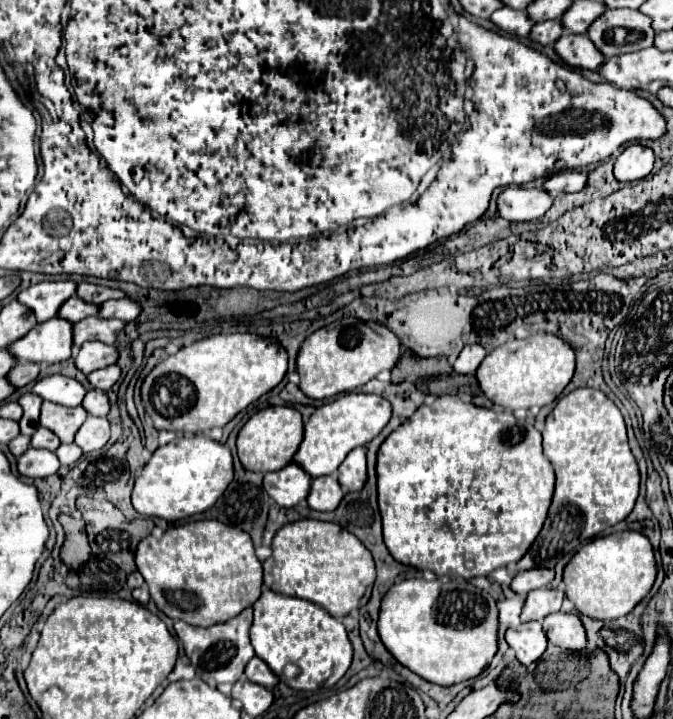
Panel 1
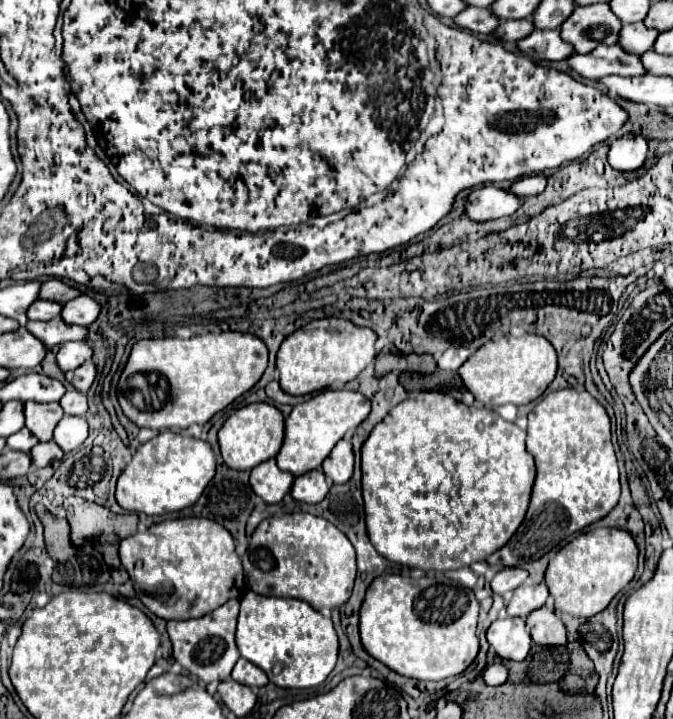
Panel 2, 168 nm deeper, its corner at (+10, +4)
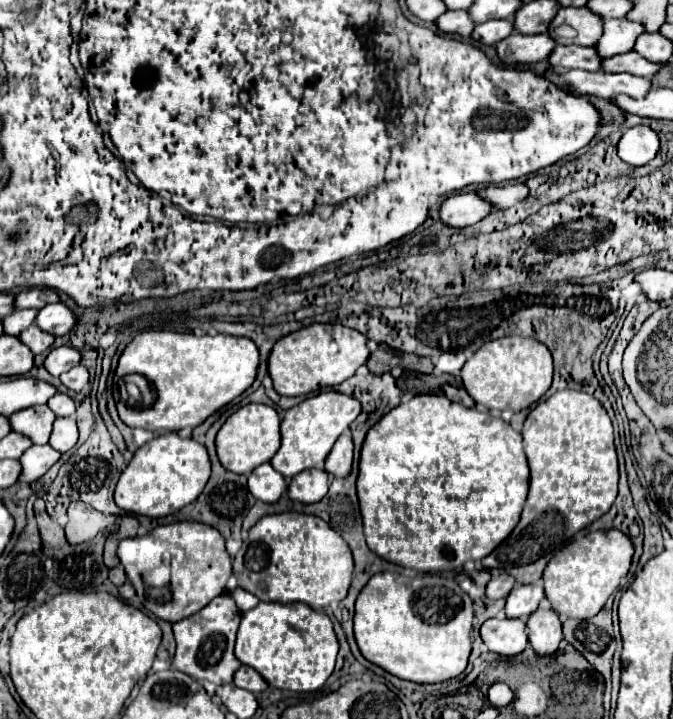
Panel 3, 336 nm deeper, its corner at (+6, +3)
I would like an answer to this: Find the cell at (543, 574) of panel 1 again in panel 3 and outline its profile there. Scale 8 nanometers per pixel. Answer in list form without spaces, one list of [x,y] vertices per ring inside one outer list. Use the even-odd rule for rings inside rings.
[[[498,574],[496,578],[492,578],[486,586],[486,596],[496,600],[496,598],[506,598],[510,594],[510,590],[514,588],[514,578],[510,574]]]

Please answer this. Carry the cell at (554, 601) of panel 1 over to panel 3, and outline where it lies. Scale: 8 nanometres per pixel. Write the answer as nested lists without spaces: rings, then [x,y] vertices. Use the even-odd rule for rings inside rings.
[[[528,584],[516,586],[506,598],[506,616],[508,618],[528,618],[544,598],[544,586]]]

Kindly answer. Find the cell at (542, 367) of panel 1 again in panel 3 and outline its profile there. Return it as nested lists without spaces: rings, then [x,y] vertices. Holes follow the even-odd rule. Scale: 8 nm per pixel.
[[[504,336],[500,340],[492,340],[484,344],[462,368],[462,382],[468,394],[478,402],[484,404],[488,410],[514,410],[520,412],[534,402],[538,402],[546,390],[552,384],[552,354],[542,342],[536,342],[536,338],[520,338],[520,336]]]

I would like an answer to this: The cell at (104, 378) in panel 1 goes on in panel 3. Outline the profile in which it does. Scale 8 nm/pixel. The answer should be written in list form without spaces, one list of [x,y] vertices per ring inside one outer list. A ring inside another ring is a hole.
[[[74,366],[70,372],[62,374],[60,380],[62,380],[62,384],[64,384],[66,388],[70,388],[70,390],[74,390],[74,392],[80,392],[80,390],[88,384],[90,374],[88,374],[88,370],[86,370],[84,366]]]

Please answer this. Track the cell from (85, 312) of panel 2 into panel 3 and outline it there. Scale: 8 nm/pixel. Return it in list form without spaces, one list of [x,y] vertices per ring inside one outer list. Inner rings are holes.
[[[58,302],[58,304],[48,304],[38,312],[36,324],[44,332],[50,332],[50,334],[56,334],[56,336],[64,336],[78,324],[78,316],[66,304]]]

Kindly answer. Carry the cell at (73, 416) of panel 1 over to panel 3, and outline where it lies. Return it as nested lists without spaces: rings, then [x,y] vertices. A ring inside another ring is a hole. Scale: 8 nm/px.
[[[30,406],[28,410],[20,410],[10,416],[10,424],[14,432],[20,432],[32,438],[34,444],[46,444],[52,434],[52,422],[56,416],[48,406]]]

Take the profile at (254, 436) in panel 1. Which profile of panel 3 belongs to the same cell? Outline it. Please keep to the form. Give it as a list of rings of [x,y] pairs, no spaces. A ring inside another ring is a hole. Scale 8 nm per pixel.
[[[246,404],[236,410],[220,428],[216,436],[216,452],[220,464],[236,474],[250,474],[256,466],[272,460],[280,448],[280,416],[266,404]]]

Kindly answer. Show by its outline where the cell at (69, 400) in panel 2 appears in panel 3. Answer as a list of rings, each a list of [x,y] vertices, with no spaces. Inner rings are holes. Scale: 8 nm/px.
[[[56,394],[56,396],[52,396],[48,400],[48,406],[50,406],[50,410],[56,416],[72,416],[72,414],[76,414],[76,404],[74,404],[74,400],[68,394]]]

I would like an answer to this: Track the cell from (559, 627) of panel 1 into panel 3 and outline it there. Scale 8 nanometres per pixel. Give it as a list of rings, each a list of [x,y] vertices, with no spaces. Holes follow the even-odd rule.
[[[536,610],[528,618],[526,628],[528,628],[528,640],[532,642],[538,654],[546,656],[558,650],[562,642],[562,624],[554,610]]]

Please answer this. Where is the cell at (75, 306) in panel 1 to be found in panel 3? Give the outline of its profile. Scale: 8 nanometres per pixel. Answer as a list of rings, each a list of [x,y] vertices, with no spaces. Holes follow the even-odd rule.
[[[16,310],[4,318],[4,332],[18,336],[24,328],[34,324],[34,320],[36,320],[36,310]]]

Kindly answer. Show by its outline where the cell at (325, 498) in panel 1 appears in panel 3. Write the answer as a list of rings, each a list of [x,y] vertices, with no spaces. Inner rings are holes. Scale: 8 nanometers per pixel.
[[[304,470],[304,474],[296,474],[288,486],[288,496],[292,500],[314,504],[320,502],[328,492],[328,474],[324,470]]]

